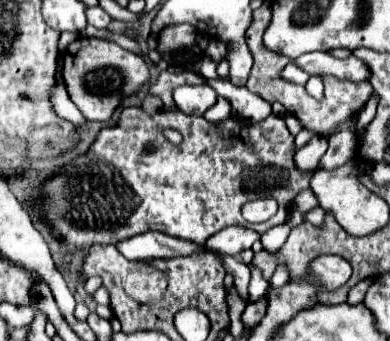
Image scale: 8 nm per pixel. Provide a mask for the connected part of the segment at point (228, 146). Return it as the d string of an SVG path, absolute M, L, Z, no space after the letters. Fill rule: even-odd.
M124 108L116 126L106 126L98 132L94 144L84 156L70 166L60 166L44 184L44 198L38 200L36 210L44 224L50 226L52 236L68 248L90 248L94 244L118 244L136 234L158 230L174 238L184 238L196 244L204 244L212 234L228 226L246 226L264 234L268 228L282 224L288 216L288 202L296 194L308 188L312 172L300 172L294 166L294 140L286 134L286 124L280 116L270 114L258 124L244 124L242 120L228 118L222 124L210 124L200 116L186 116L182 112L160 110L146 114L142 108ZM174 128L182 134L182 144L170 144L162 130ZM274 198L278 212L270 218L270 224L244 222L240 208L248 200Z

